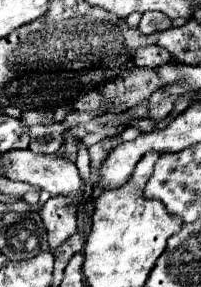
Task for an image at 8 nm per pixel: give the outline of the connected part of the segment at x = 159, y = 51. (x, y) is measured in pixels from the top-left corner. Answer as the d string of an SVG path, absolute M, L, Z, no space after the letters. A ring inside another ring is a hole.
M142 46L138 48L134 58L136 66L140 68L158 68L170 60L172 60L172 54L162 46Z

